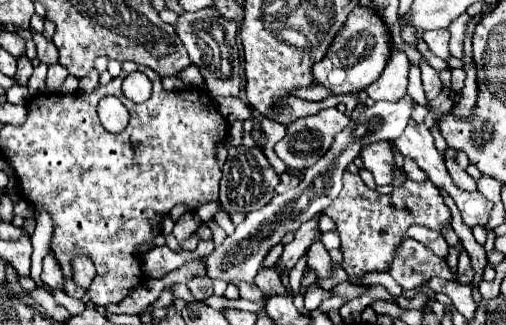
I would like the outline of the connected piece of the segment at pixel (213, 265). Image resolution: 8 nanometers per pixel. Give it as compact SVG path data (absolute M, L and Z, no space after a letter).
M405 95L397 103L377 101L373 107L367 107L355 121L351 121L351 125L347 125L347 129L343 129L341 133L335 135L331 149L313 167L309 167L305 171L305 179L301 181L301 185L297 189L291 189L283 195L275 195L271 199L271 203L267 203L265 207L247 213L243 223L237 225L235 231L231 235L227 235L225 241L211 255L201 257L205 263L207 275L211 279L223 279L225 283L229 283L229 281L253 283L267 251L273 245L281 243L281 239L289 231L297 231L301 223L313 219L317 213L325 211L333 203L333 199L339 195L339 191L343 187L341 177L347 171L347 167L355 161L355 157L359 157L359 149L363 149L371 143L377 143L377 141L373 141L373 137L387 137L387 141L393 141L395 137L399 137L403 133L403 129L407 127L411 111L413 111L413 99L409 95Z

